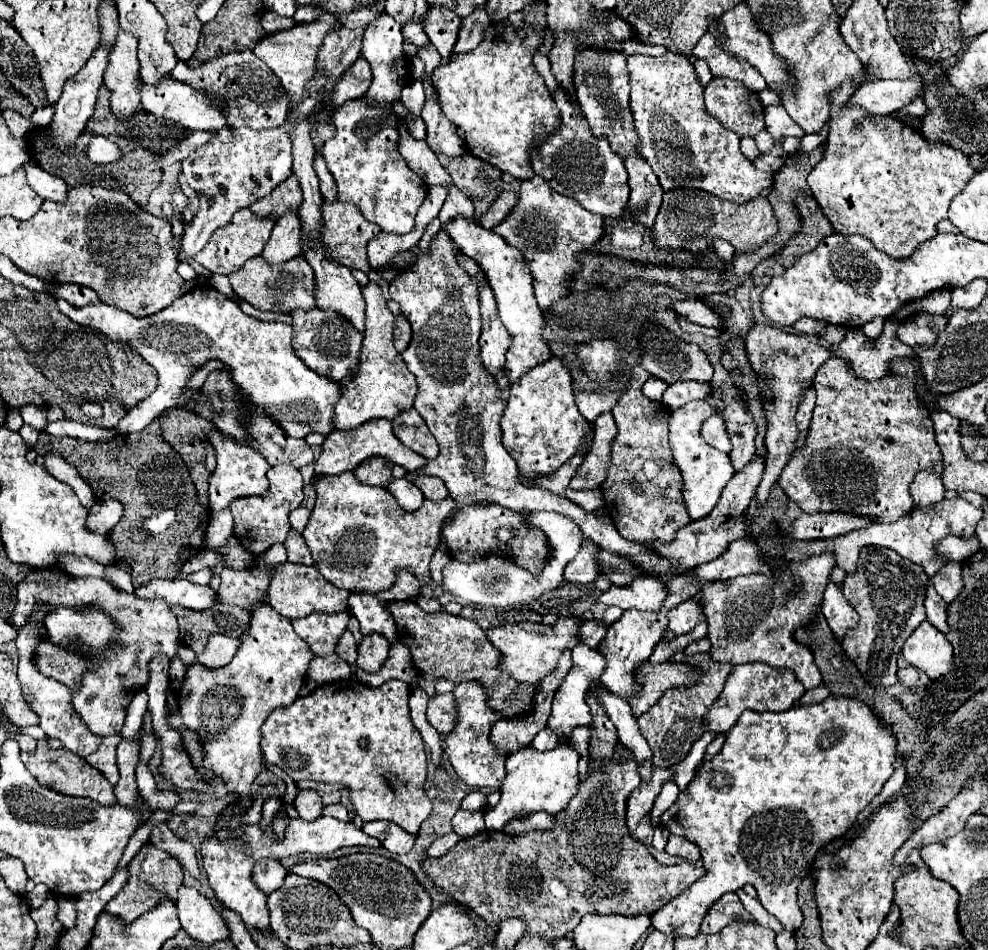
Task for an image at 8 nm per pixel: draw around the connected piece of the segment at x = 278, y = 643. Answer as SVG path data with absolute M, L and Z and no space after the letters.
M262 604L254 610L252 620L250 620L250 630L244 634L242 646L238 648L232 662L214 672L206 672L206 668L200 664L188 666L186 680L182 688L176 692L184 724L190 730L198 732L202 738L204 752L206 752L204 766L210 768L216 776L220 776L228 788L236 790L240 794L240 802L246 808L250 808L252 804L252 796L250 796L252 782L260 774L260 766L264 762L262 750L260 750L260 724L266 720L266 716L274 708L290 706L294 698L298 698L298 690L304 684L306 668L312 658L314 658L312 650L294 632L290 620L280 618L278 612L274 612L274 608L270 608L268 604Z

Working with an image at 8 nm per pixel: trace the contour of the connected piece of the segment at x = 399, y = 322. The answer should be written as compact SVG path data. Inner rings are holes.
M400 314L394 318L394 344L408 344L412 338L412 328L408 320Z

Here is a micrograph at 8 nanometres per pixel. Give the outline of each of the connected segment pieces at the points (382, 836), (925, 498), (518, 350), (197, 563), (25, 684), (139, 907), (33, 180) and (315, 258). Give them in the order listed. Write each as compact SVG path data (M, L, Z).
M374 820L374 822L364 822L362 830L368 836L374 836L382 842L382 846L386 850L390 850L392 854L406 854L412 850L414 846L414 836L410 836L408 832L402 832L402 828L398 828L394 822L388 820Z
M920 470L910 486L914 506L930 506L944 500L944 484L932 470Z
M458 216L458 218L450 220L448 232L450 232L450 238L458 244L458 248L462 248L462 252L468 258L476 260L482 266L482 270L486 272L488 284L496 298L498 316L512 336L512 346L506 352L506 376L510 382L514 382L520 376L524 376L526 370L530 370L532 366L542 364L552 358L552 350L542 336L544 318L542 318L542 310L538 308L538 302L536 302L536 296L532 290L530 272L526 272L526 264L522 264L522 256L518 256L518 252L514 252L514 248L510 248L510 244L506 244L506 240L502 240L502 236L494 234L492 230L482 228L474 220L470 222L470 220Z
M202 550L202 552L198 552L192 560L188 560L188 562L184 564L182 572L184 572L184 574L188 574L188 572L198 572L198 570L202 570L202 568L212 568L212 566L216 566L216 564L220 564L220 562L222 562L222 560L220 560L220 556L218 556L216 552Z
M26 624L26 628L18 630L18 656L20 656L20 664L18 664L18 678L22 682L22 690L26 694L26 700L30 700L30 706L34 708L34 712L40 718L40 728L46 732L46 736L50 738L58 738L64 748L72 750L74 754L86 758L90 756L90 752L94 752L94 748L98 748L98 744L102 742L102 738L94 736L86 724L82 724L78 720L78 716L74 716L74 711L70 706L71 691L64 684L54 682L46 676L42 676L36 668L34 668L34 644L40 642L38 636L38 628L34 628L34 624Z
M146 842L146 844L142 844L138 854L128 864L126 886L104 906L104 912L120 918L124 924L132 924L138 916L142 916L144 912L158 906L162 896L176 902L174 896L178 894L178 888L182 886L182 876L184 876L184 872L182 872L182 866L178 864L178 860L174 860L168 852L162 852L162 850L154 848L150 842Z
M26 162L24 164L24 170L26 170L26 178L28 178L28 184L32 186L32 190L36 190L42 198L46 200L54 200L54 202L62 202L66 200L66 182L60 180L58 176L52 176L48 172L44 172L40 166L32 164L32 162Z
M312 236L312 248L310 248L310 252L306 252L306 260L314 268L316 306L324 308L324 310L330 308L330 310L346 316L354 324L354 328L358 328L362 332L364 330L364 296L362 296L362 290L360 290L358 282L354 280L352 272L342 264L334 264L332 260L326 260L326 252L322 252L322 240L318 240L318 236Z

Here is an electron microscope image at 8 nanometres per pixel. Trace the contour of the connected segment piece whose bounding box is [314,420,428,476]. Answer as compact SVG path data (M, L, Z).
M370 420L358 428L352 430L344 430L344 432L332 432L326 436L324 444L322 444L322 454L316 460L314 466L314 476L336 476L348 470L358 468L364 460L368 458L384 458L390 464L400 464L402 468L406 468L406 472L418 472L424 470L428 460L420 454L416 454L414 450L402 446L402 442L398 438L394 438L394 432L390 428L390 420Z

